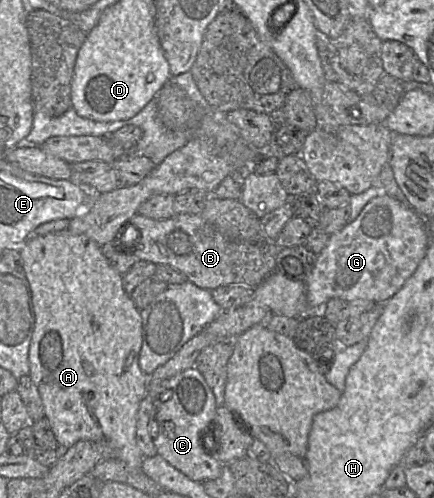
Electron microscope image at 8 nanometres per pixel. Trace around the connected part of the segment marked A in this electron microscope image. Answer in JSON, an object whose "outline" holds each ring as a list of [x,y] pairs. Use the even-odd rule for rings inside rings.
{"outline":[[[68,230],[49,233],[42,236],[30,236],[20,247],[22,270],[32,291],[32,302],[35,312],[35,326],[29,348],[29,376],[36,385],[44,407],[44,417],[49,422],[53,434],[62,449],[68,449],[81,440],[106,441],[113,458],[125,466],[141,470],[144,456],[136,441],[137,414],[141,401],[147,395],[147,378],[139,366],[139,354],[142,346],[142,318],[130,295],[122,284],[122,275],[115,271],[107,261],[105,249],[94,240],[83,234],[75,234]]]}

